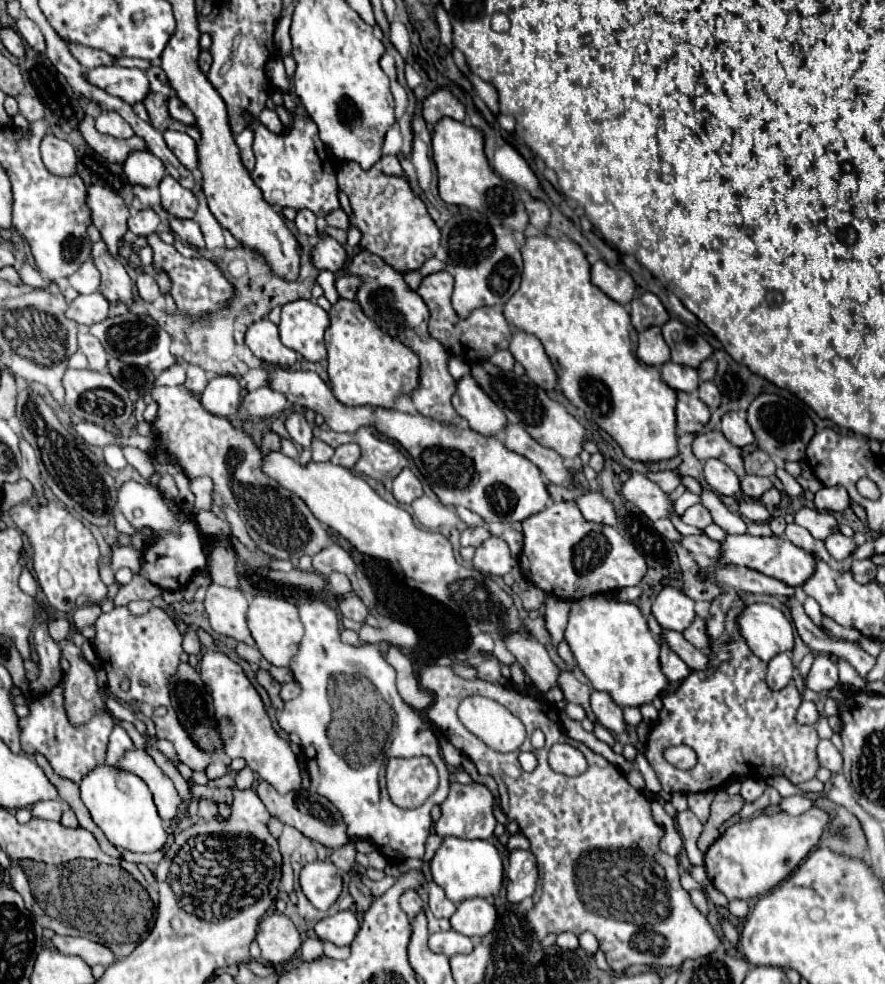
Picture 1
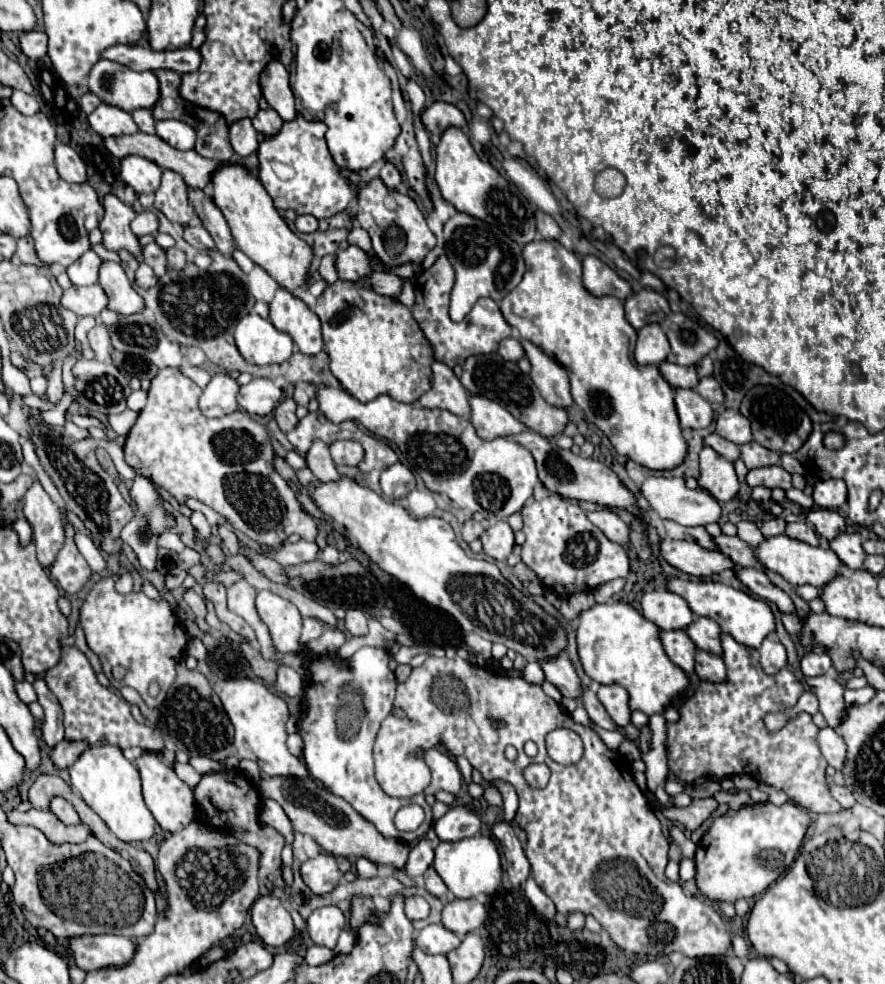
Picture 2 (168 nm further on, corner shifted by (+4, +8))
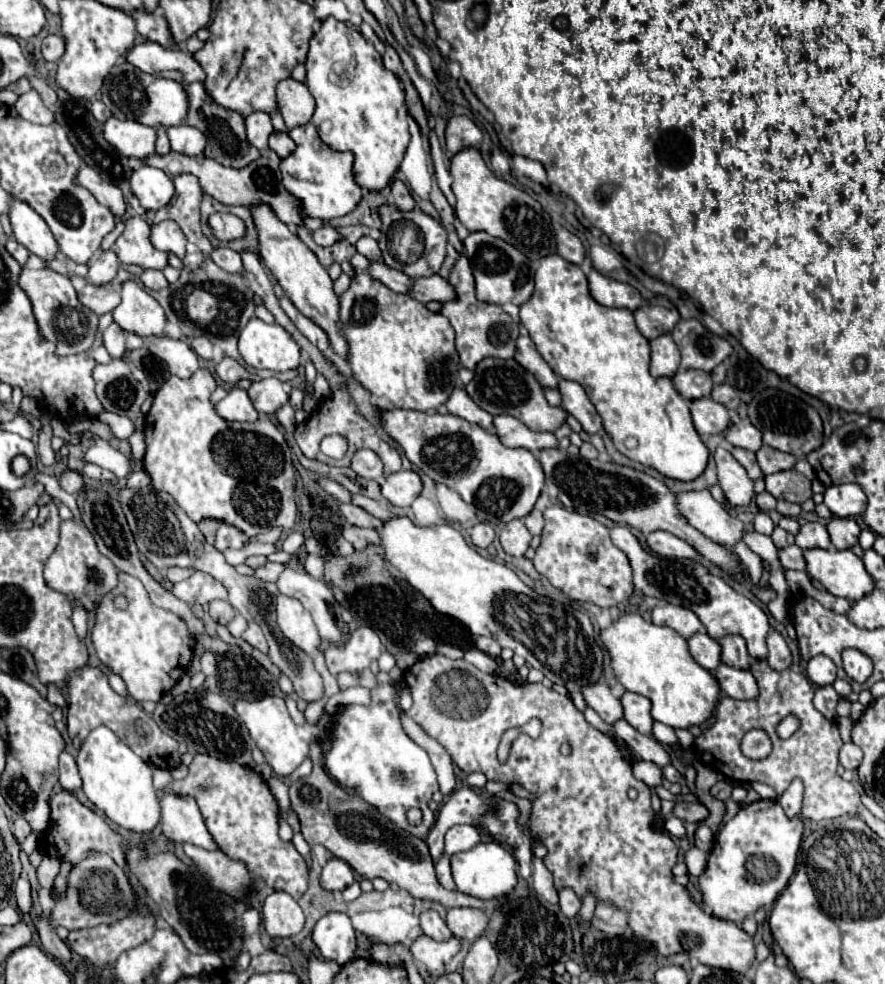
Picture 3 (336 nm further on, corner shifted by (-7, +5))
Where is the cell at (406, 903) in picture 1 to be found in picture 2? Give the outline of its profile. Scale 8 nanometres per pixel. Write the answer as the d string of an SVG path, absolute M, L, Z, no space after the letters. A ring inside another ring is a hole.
M412 895L412 897L406 897L406 901L404 901L404 911L406 911L406 917L412 919L412 921L414 921L414 919L426 919L428 913L430 913L430 905L426 903L424 897Z

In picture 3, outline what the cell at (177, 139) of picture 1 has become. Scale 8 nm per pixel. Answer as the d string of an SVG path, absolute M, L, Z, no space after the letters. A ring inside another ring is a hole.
M181 124L167 128L167 136L171 140L171 150L185 154L185 156L201 156L205 150L205 138L201 130L195 130L193 126Z

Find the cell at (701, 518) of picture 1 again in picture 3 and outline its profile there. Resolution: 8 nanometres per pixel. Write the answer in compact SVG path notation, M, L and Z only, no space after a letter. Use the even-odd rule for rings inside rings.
M709 490L681 492L677 494L677 502L687 522L709 540L721 546L735 546L743 540L745 524L739 518L729 516Z

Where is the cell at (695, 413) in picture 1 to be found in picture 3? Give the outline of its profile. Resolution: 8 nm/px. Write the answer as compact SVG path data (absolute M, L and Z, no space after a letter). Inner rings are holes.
M699 398L691 402L691 416L697 432L703 438L721 434L729 426L729 410L713 398Z

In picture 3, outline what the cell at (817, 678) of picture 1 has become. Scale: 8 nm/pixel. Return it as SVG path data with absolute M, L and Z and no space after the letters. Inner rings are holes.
M815 656L809 660L807 664L807 676L811 678L811 682L815 682L817 686L827 686L833 684L837 674L835 674L835 664L831 662L831 658L827 656Z

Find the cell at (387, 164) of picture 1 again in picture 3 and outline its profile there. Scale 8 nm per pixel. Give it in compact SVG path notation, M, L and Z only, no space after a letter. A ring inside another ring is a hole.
M395 180L391 184L391 196L393 196L393 202L395 202L397 210L401 210L401 212L415 210L415 200L413 200L413 196L409 194L407 186L401 180Z

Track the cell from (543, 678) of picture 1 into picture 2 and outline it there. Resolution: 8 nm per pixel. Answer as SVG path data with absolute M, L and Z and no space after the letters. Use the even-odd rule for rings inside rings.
M562 653L562 655L556 655L552 659L546 659L546 661L540 661L540 667L546 675L546 679L564 695L564 697L574 697L578 699L580 697L580 679L570 663L570 659Z

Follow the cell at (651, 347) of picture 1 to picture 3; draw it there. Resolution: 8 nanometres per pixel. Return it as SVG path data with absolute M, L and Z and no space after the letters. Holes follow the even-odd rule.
M663 334L651 340L651 376L671 378L679 368L679 360L681 360L681 354L671 334Z

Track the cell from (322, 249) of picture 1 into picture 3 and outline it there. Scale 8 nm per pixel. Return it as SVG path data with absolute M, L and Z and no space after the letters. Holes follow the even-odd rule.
M373 262L369 266L369 272L375 280L383 282L385 286L389 286L391 290L395 292L401 292L401 294L407 294L413 286L413 280L405 274L405 272L399 272L399 270L393 270L389 266L385 266L383 262Z

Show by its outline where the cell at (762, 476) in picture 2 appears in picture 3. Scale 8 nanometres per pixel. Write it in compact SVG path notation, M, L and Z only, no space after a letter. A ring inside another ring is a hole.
M783 470L777 474L765 476L767 492L773 494L777 500L803 504L811 498L811 480L799 474L797 470Z

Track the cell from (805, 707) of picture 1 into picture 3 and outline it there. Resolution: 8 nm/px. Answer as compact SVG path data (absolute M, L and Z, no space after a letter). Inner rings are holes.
M821 686L821 688L817 688L817 692L815 692L813 704L815 704L815 708L817 708L825 718L835 720L835 718L837 718L835 708L837 708L839 700L841 700L841 696L835 692L833 686Z

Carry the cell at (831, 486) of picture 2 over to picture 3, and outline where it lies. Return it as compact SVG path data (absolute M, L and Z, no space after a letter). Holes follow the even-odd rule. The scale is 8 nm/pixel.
M857 484L831 486L825 492L825 506L839 518L861 516L867 508L867 496Z

